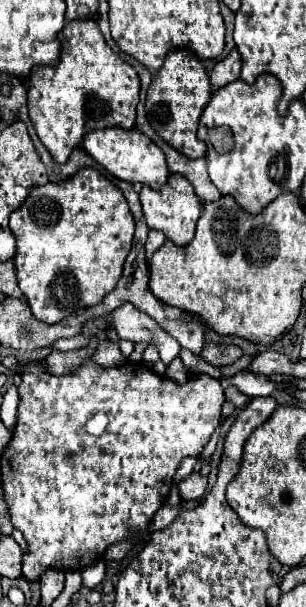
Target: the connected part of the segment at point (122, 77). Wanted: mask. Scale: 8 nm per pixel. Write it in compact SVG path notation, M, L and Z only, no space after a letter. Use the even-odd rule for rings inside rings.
M72 20L66 24L62 36L62 54L56 66L40 66L34 68L28 80L28 110L30 120L38 132L38 138L48 148L52 158L58 164L64 164L74 148L78 148L84 140L84 134L98 130L98 128L134 128L136 122L136 106L140 102L140 78L136 70L120 60L110 46L106 44L104 36L96 20Z

